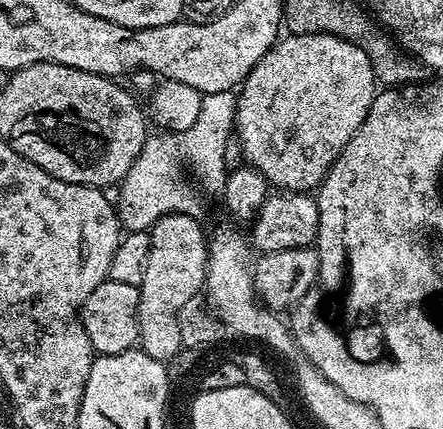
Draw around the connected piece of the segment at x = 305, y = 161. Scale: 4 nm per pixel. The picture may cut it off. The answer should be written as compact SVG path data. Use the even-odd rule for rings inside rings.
M292 34L280 37L238 87L234 137L246 161L259 170L279 192L314 191L337 160L339 153L361 128L377 93L369 56L356 44L331 34Z

